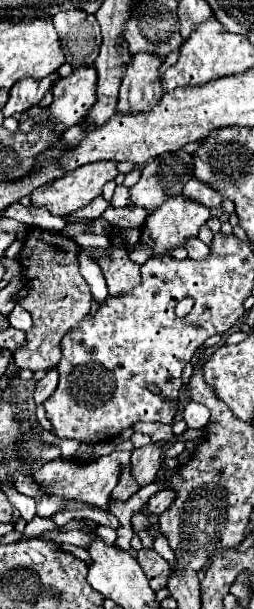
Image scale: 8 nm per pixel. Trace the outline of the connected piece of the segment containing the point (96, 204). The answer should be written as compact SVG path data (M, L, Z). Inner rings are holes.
M98 196L87 206L72 213L69 220L66 220L66 222L68 223L73 222L73 220L98 218L109 206L109 202L107 202L102 196Z

